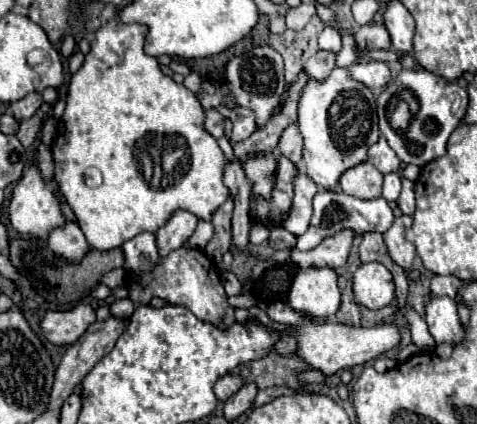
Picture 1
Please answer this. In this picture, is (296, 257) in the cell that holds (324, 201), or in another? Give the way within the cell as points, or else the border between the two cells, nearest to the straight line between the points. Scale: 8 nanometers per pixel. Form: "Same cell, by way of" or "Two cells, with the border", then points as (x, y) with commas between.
Two cells, with the border (295, 246), (299, 251), (310, 251), (317, 247), (323, 239), (332, 237), (338, 234), (339, 231), (346, 229), (353, 230), (357, 235)

